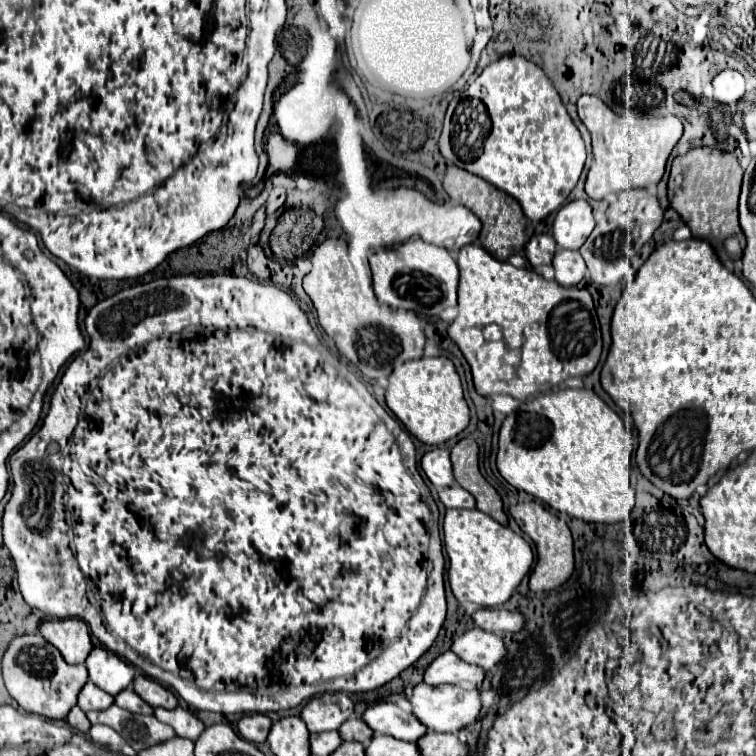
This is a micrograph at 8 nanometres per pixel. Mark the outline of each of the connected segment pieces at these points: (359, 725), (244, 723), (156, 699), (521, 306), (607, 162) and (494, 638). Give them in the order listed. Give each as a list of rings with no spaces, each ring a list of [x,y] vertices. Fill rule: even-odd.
[[[348,719],[344,725],[340,725],[338,733],[342,741],[360,741],[362,745],[368,745],[368,741],[372,739],[372,731],[368,729],[368,725],[358,719]]]
[[[244,715],[236,727],[238,727],[238,733],[242,739],[258,745],[258,743],[266,741],[270,725],[272,725],[272,721],[266,715]]]
[[[136,675],[134,683],[132,683],[134,691],[150,705],[150,707],[164,707],[164,709],[174,709],[178,707],[178,701],[174,697],[174,693],[160,685],[158,681],[146,677],[146,675]]]
[[[466,245],[460,249],[458,269],[458,315],[448,325],[446,333],[466,357],[472,369],[474,387],[482,397],[503,393],[505,403],[514,401],[518,409],[520,401],[534,393],[558,385],[568,377],[588,375],[598,365],[602,353],[600,323],[586,289],[568,289],[556,285],[556,281],[546,281],[534,269],[518,269],[508,261],[498,261],[478,245]]]
[[[582,95],[578,99],[578,115],[592,135],[594,165],[586,177],[586,193],[592,199],[604,199],[608,193],[658,183],[664,175],[670,151],[682,137],[682,123],[678,117],[618,115],[596,95]]]
[[[470,629],[454,639],[452,651],[466,663],[478,665],[484,671],[496,667],[500,657],[504,657],[504,641],[500,635],[488,633],[484,629]]]

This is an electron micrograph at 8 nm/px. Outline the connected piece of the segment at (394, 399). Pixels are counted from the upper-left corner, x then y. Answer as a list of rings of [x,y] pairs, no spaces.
[[[422,357],[394,369],[386,389],[386,405],[404,423],[408,433],[426,445],[440,445],[456,437],[470,421],[462,381],[448,357]]]

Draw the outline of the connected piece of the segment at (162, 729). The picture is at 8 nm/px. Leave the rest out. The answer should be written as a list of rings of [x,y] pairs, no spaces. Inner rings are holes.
[[[110,705],[104,711],[88,711],[86,715],[90,723],[104,723],[116,729],[116,733],[120,733],[136,751],[176,737],[174,729],[156,721],[154,715],[134,715],[116,705]]]

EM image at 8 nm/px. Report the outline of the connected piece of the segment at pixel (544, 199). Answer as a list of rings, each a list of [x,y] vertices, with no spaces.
[[[520,55],[500,57],[474,79],[474,83],[462,93],[458,105],[452,105],[446,113],[438,147],[448,163],[470,171],[512,195],[520,203],[524,215],[536,223],[562,207],[570,191],[576,187],[586,161],[580,131],[562,105],[554,85],[538,65]]]

